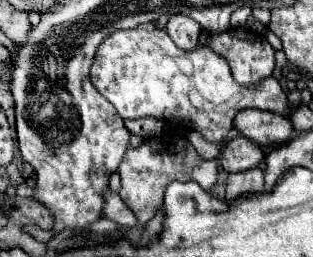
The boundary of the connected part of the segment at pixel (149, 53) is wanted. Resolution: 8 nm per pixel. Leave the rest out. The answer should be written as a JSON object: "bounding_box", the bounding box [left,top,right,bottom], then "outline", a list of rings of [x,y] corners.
{"bounding_box":[91,24,293,144],"outline":[[[145,24],[133,30],[117,30],[115,34],[107,36],[105,42],[97,48],[97,54],[91,66],[91,84],[115,106],[117,114],[123,120],[153,116],[169,124],[179,124],[187,130],[195,130],[211,144],[219,144],[227,138],[233,126],[235,114],[243,108],[259,108],[259,110],[269,110],[279,114],[293,112],[293,104],[289,102],[287,94],[283,92],[283,88],[273,76],[263,78],[261,82],[251,86],[237,84],[223,56],[213,52],[209,46],[197,46],[191,52],[179,50],[179,46],[175,46],[175,42],[169,38],[167,32],[157,30],[153,24]]]}

